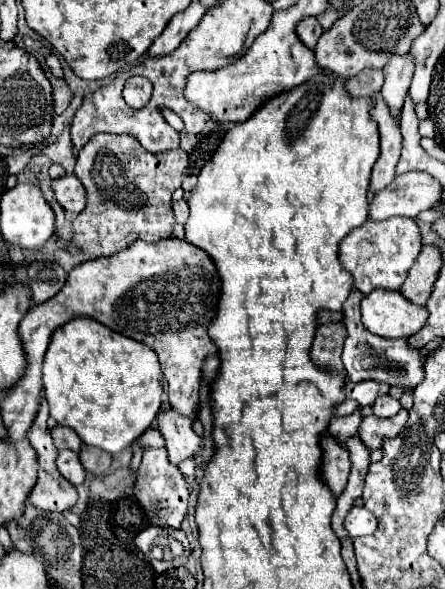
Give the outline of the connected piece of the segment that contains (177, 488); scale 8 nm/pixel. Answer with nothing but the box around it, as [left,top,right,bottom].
[135,447,189,529]

